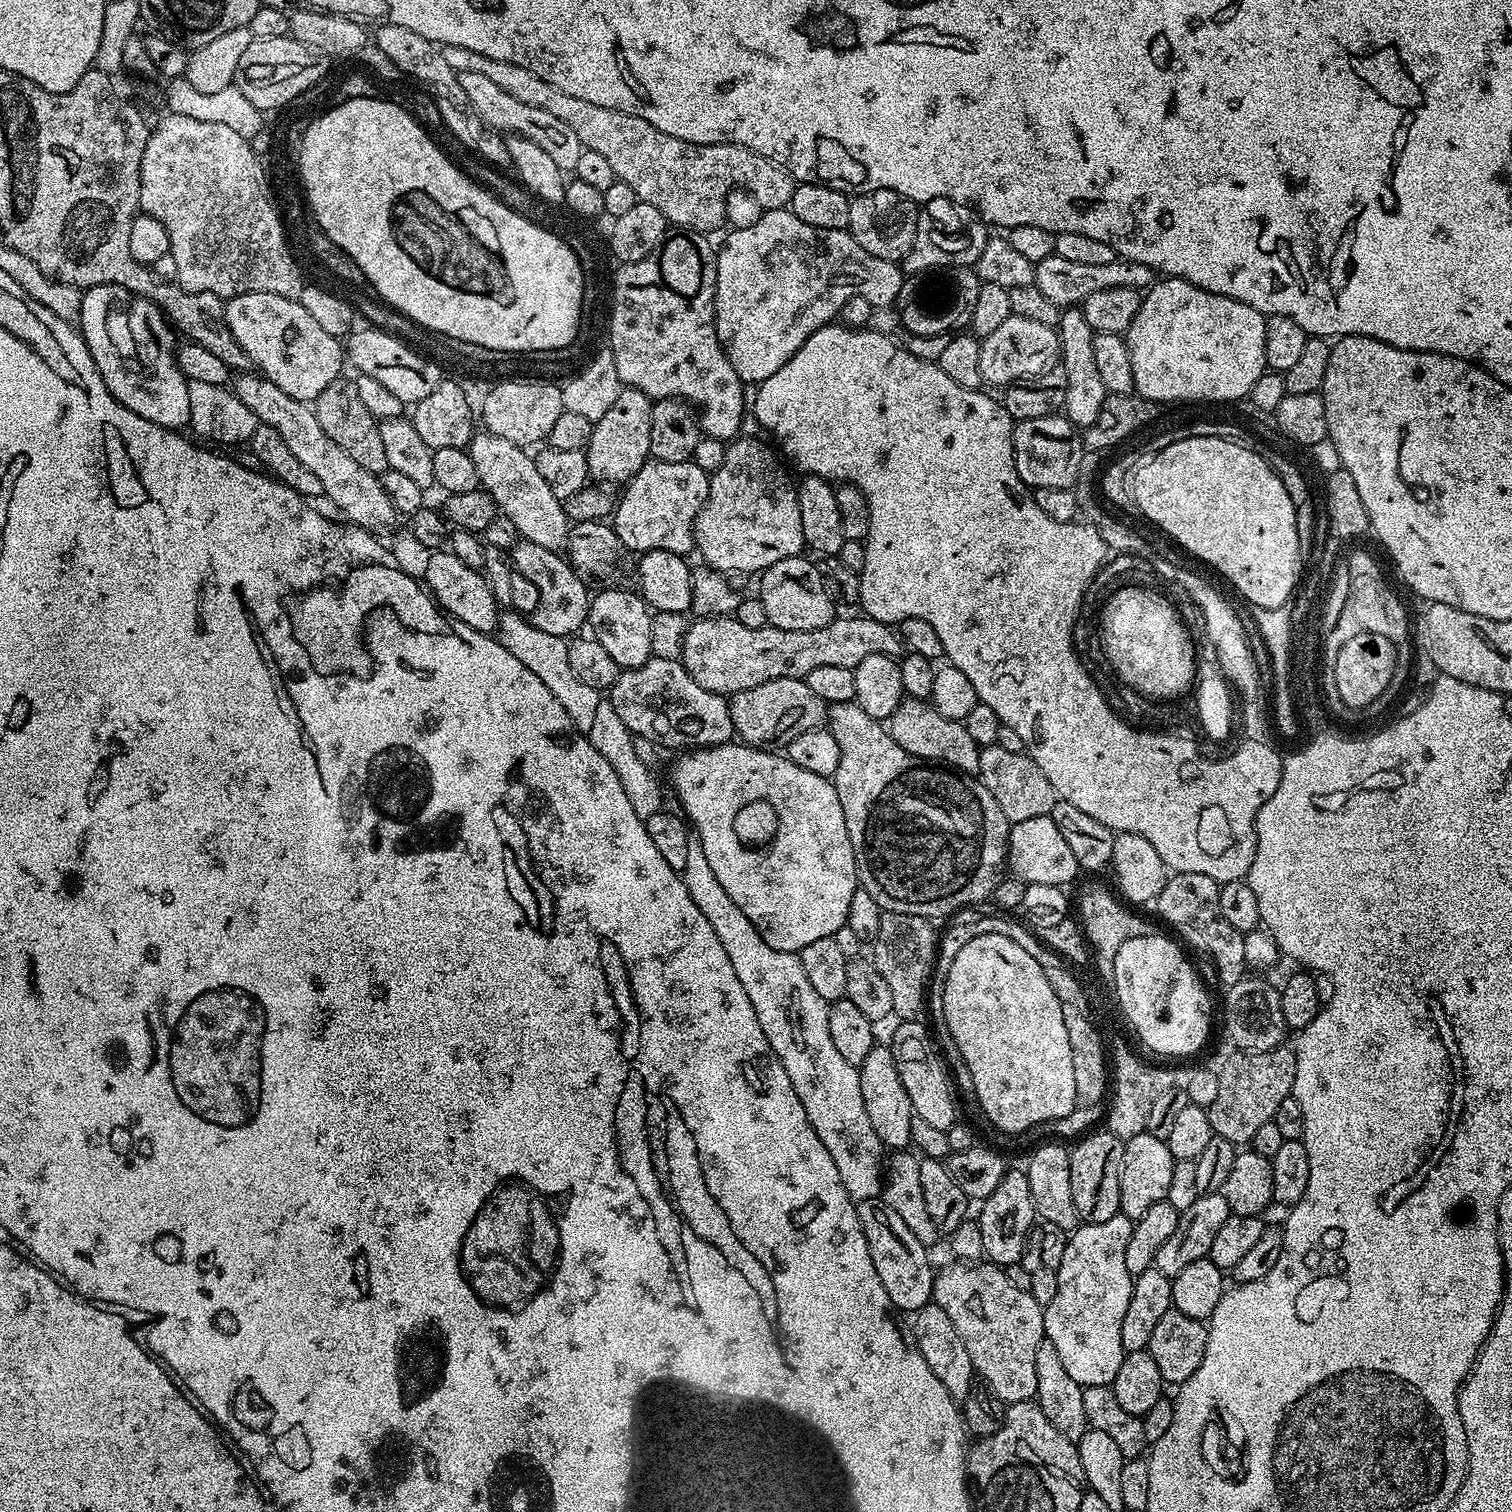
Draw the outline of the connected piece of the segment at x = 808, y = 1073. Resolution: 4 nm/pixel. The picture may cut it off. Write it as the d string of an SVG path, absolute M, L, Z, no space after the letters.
M694 838L690 842L682 875L686 890L690 890L690 898L694 898L694 906L698 906L702 914L706 914L706 922L714 926L718 942L722 942L730 957L734 974L738 974L738 982L742 982L746 998L750 998L750 1006L754 1006L754 1014L758 1014L758 1026L762 1026L766 1042L770 1042L778 1062L782 1062L790 1077L790 1086L794 1086L794 1094L798 1094L802 1110L806 1110L806 1118L810 1118L810 1126L814 1126L814 1134L818 1134L822 1146L826 1146L830 1158L834 1158L834 1166L838 1166L838 1178L842 1178L846 1194L854 1202L877 1199L884 1187L886 1149L878 1134L874 1134L874 1126L870 1126L870 1118L866 1115L859 1067L846 1062L846 1058L838 1054L838 1049L830 1038L829 1001L824 1000L822 994L816 993L814 986L810 986L797 953L774 950L774 946L766 946L766 942L762 942L762 934L754 930L754 922L750 922L750 918L746 918L742 910L738 910L730 894L726 894L726 889L719 884L718 878L714 878L714 870L710 870L710 862L706 862L706 854L702 854L702 842L698 839Z

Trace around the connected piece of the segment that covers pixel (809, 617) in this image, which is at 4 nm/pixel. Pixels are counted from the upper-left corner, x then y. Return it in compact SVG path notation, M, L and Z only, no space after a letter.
M801 554L794 558L782 558L774 566L759 573L760 592L758 599L766 606L768 624L778 630L818 630L825 628L831 620L837 619L836 604L828 593L826 576Z

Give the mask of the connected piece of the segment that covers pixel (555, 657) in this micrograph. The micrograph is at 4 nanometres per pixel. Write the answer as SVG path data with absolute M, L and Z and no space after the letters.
M513 610L501 611L500 620L496 624L496 632L500 645L510 650L510 654L514 654L514 658L518 658L518 662L522 662L526 670L534 670L534 674L542 678L546 690L550 690L550 694L554 694L554 698L562 702L566 714L570 714L577 730L587 734L598 711L598 702L602 698L602 692L601 689L586 686L586 682L578 682L578 678L574 678L574 670L570 670L568 640L562 636L546 634L546 630L538 630L538 626L534 626L527 615Z

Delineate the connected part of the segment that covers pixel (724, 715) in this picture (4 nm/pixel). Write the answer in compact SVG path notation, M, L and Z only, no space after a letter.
M653 656L642 666L623 669L620 677L611 686L610 699L614 710L618 710L618 718L626 722L633 736L641 741L653 740L664 748L680 748L676 750L713 748L719 744L729 743L734 736L728 700L719 696L717 692L698 686L698 682L694 682L694 678L686 671L680 660L667 660Z

